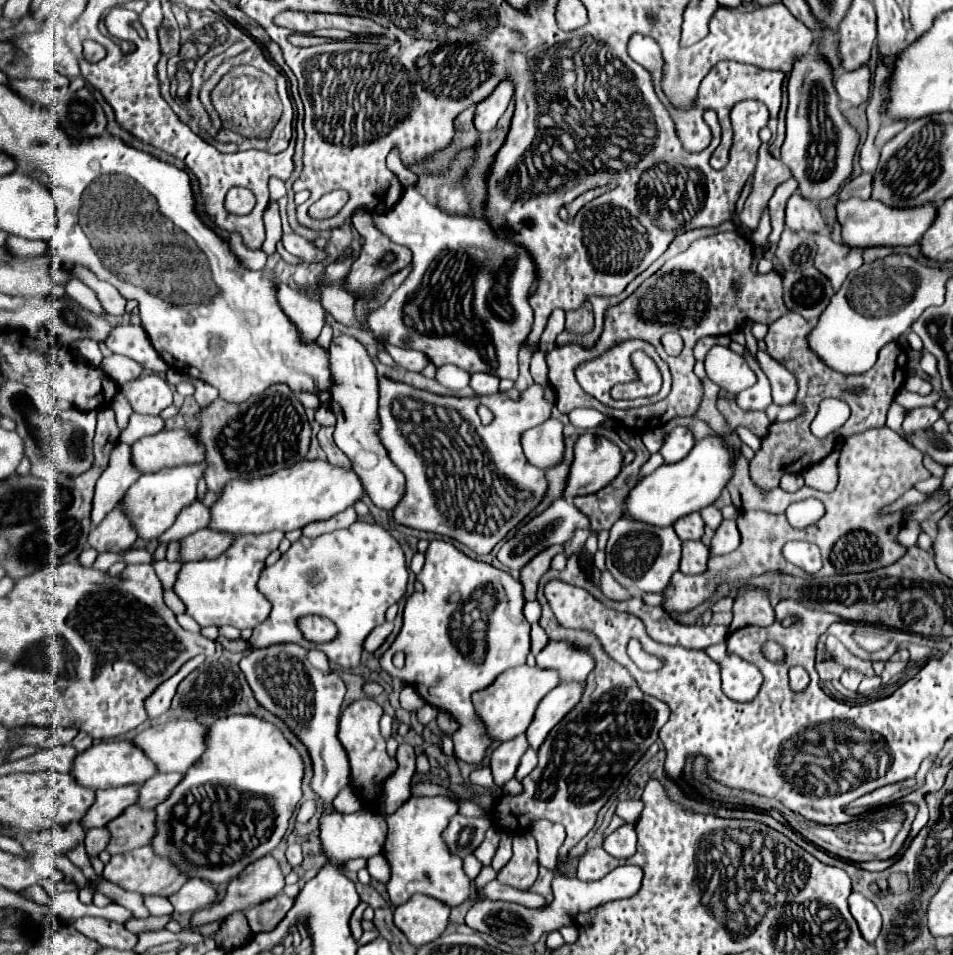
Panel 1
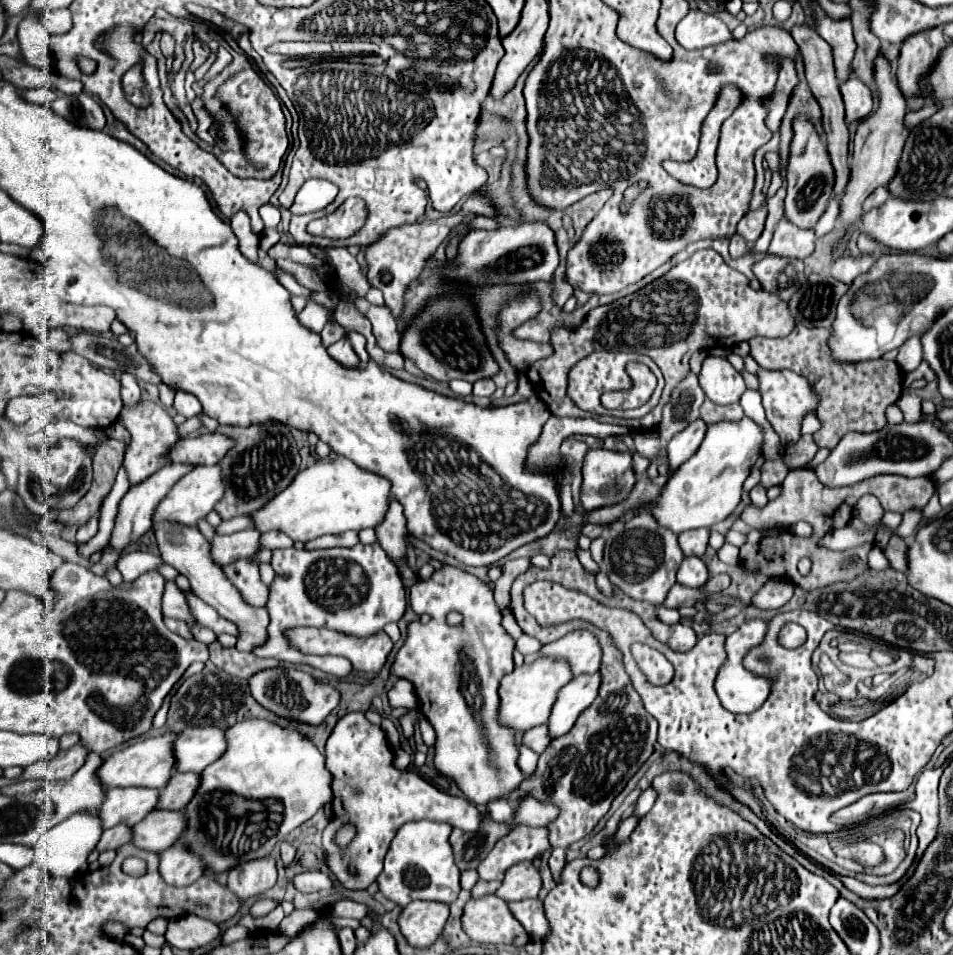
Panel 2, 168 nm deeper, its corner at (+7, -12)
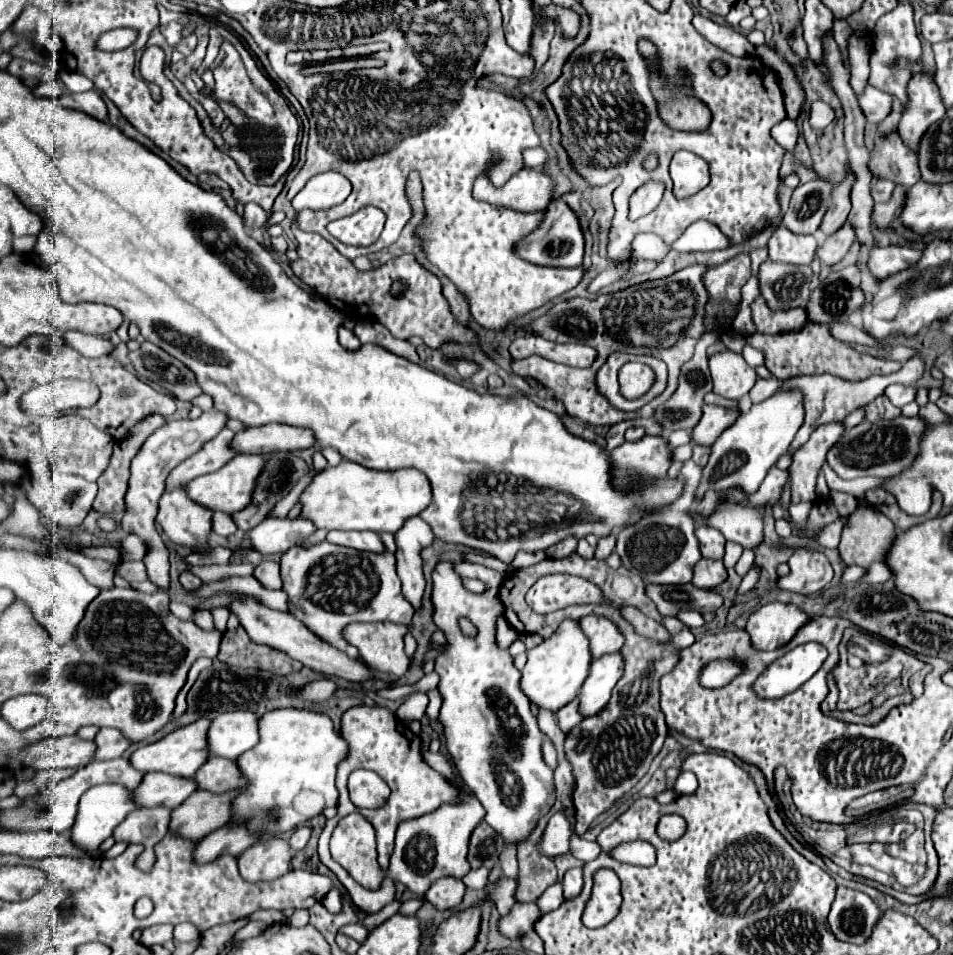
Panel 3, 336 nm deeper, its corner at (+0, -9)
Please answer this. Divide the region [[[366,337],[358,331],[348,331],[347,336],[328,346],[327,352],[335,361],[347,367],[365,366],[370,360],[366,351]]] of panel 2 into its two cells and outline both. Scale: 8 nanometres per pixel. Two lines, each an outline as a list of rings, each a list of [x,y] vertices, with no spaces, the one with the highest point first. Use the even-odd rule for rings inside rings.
[[[348,331],[347,339],[351,341],[352,348],[354,348],[356,355],[358,355],[361,361],[361,366],[365,366],[370,360],[365,347],[366,337],[362,333],[358,333],[358,331]]]
[[[347,336],[328,346],[327,352],[335,361],[340,362],[341,365],[347,367],[361,366],[361,361],[358,355],[356,355],[354,348],[352,348],[351,341],[347,339]]]

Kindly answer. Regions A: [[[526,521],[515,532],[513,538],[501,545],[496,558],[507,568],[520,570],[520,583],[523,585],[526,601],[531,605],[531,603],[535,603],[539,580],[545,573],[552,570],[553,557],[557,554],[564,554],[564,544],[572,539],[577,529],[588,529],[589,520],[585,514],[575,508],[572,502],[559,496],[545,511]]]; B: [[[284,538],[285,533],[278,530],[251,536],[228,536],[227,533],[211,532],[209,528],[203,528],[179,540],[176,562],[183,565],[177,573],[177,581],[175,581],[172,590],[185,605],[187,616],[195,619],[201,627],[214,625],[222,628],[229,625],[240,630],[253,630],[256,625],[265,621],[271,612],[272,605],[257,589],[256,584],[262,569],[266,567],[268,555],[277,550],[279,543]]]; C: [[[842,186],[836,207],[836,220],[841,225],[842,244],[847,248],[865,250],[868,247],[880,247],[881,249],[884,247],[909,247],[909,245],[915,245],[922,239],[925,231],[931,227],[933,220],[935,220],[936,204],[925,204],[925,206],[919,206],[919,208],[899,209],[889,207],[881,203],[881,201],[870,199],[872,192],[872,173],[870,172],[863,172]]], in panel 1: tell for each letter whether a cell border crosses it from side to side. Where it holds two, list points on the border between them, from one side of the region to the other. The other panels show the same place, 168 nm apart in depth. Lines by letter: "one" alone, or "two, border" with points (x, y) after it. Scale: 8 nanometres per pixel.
A: two, border (563, 545), (552, 544), (545, 548), (520, 570)
B: two, border (235, 536), (227, 548), (216, 556), (200, 560), (190, 560), (183, 564)
C: two, border (869, 199), (851, 197), (839, 200)

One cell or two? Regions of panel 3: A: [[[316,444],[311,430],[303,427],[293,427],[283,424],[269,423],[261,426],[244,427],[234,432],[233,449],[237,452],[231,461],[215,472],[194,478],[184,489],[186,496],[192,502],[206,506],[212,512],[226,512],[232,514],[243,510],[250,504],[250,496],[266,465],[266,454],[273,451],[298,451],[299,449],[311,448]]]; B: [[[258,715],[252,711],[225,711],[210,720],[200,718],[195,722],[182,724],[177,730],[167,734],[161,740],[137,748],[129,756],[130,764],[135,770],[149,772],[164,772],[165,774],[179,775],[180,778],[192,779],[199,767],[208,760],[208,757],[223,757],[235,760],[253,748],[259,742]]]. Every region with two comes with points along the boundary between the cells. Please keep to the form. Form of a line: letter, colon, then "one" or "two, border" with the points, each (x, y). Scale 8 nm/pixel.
A: two, border (237, 454), (253, 453), (264, 456)
B: two, border (211, 720), (206, 731), (208, 756)

